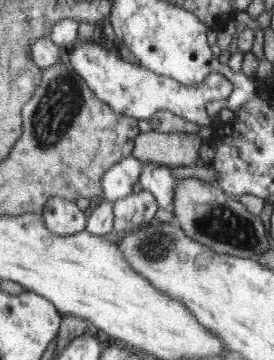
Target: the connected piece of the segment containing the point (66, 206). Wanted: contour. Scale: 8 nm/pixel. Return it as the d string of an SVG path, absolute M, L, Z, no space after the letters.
M50 198L43 212L46 226L58 236L74 236L87 228L88 219L78 204L68 198Z

